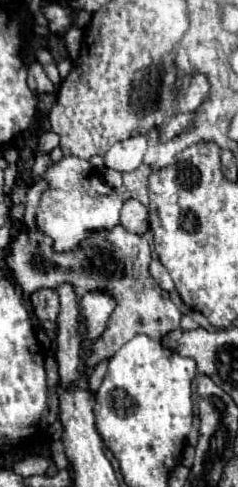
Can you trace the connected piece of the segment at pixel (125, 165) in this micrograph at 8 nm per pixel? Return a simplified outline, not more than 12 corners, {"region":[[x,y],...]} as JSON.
{"region":[[147,138],[113,144],[103,156],[107,168],[133,172],[141,164]]}

